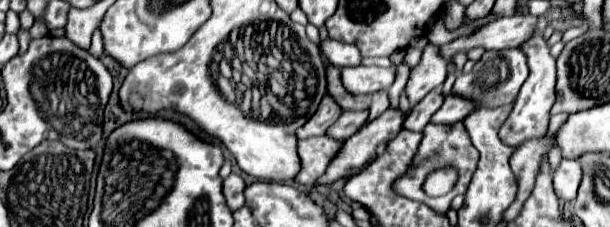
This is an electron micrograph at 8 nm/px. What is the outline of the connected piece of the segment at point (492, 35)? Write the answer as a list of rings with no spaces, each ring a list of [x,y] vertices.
[[[505,16],[483,28],[479,28],[473,36],[457,38],[445,46],[441,46],[443,56],[451,60],[457,52],[469,52],[475,46],[483,46],[485,50],[503,50],[503,48],[519,48],[525,44],[531,34],[537,30],[537,16]]]

